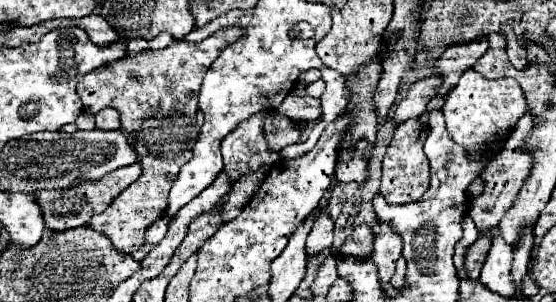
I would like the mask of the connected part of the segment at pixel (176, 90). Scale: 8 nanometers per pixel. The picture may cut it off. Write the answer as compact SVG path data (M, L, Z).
M225 28L201 42L171 42L167 48L145 50L141 54L125 56L109 66L101 66L77 82L77 94L87 112L97 114L111 106L121 114L121 130L131 134L139 164L143 166L139 180L127 186L103 214L93 216L89 222L91 230L105 234L115 250L127 254L135 252L143 244L145 230L165 214L167 194L177 180L181 166L191 160L193 144L199 136L195 112L203 76L221 50L239 36L239 28Z

